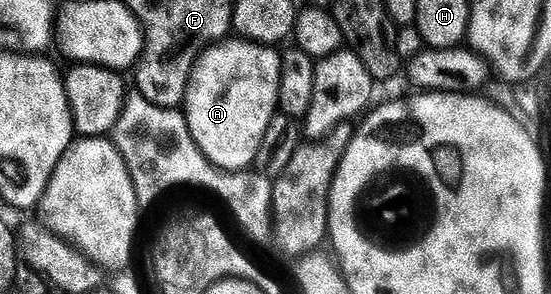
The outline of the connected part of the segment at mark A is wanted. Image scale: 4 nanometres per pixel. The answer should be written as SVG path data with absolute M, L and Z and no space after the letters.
M226 39L211 48L206 49L200 57L197 58L197 65L193 69L193 74L189 76L189 91L187 94L187 104L184 106L183 112L189 123L189 130L195 139L195 143L203 151L206 159L217 166L218 169L224 169L227 173L235 173L245 171L256 162L257 152L263 143L263 135L267 135L267 127L271 127L271 119L277 116L279 106L279 83L281 82L281 53L276 48L267 45L257 45L253 41L244 39Z

